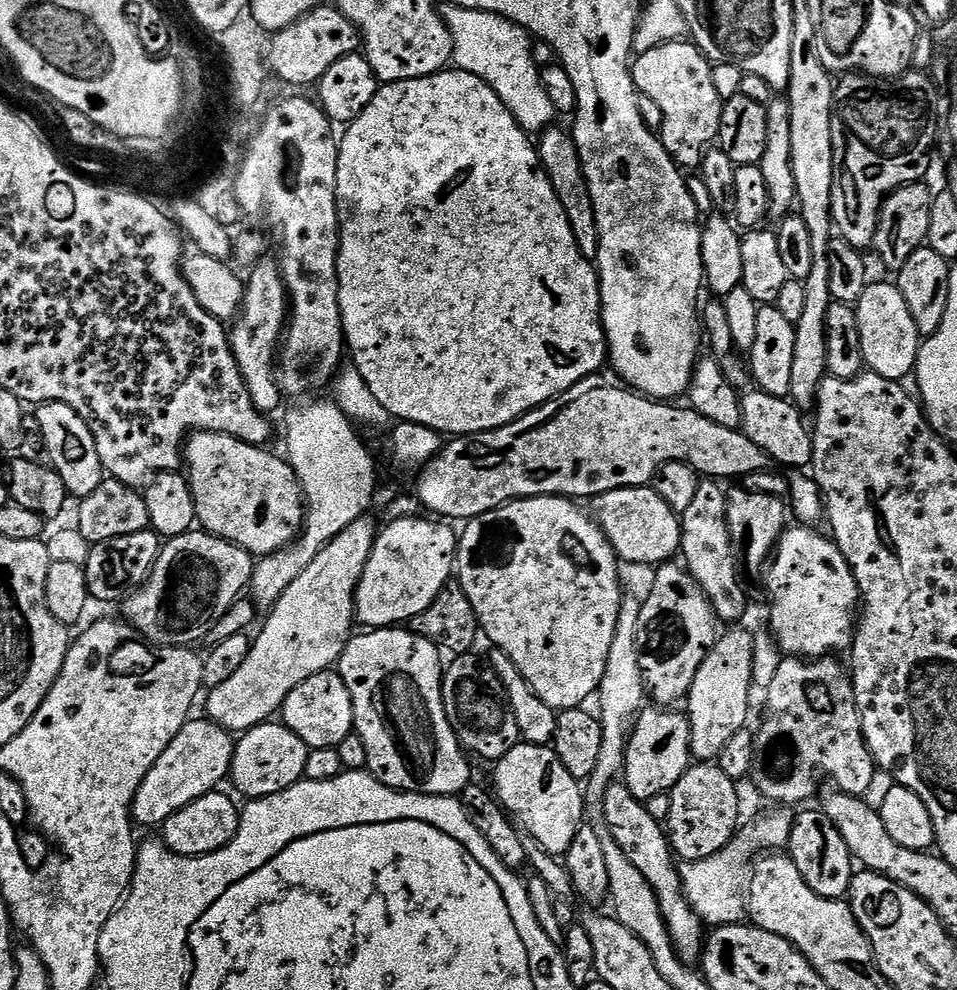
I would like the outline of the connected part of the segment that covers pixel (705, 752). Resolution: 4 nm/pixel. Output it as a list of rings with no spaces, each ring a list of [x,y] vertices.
[[[732,626],[729,632],[721,631],[718,639],[708,649],[706,658],[694,678],[692,688],[686,697],[686,715],[688,717],[688,729],[690,730],[690,742],[692,754],[697,761],[712,762],[722,754],[722,746],[730,742],[733,734],[738,734],[749,723],[748,703],[752,700],[752,636],[744,626]]]

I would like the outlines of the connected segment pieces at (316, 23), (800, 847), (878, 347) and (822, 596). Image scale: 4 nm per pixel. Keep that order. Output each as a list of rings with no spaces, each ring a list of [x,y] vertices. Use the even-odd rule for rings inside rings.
[[[317,6],[282,31],[271,33],[266,44],[266,64],[271,75],[273,72],[288,84],[315,86],[338,58],[357,51],[361,44],[360,34],[350,18],[343,16],[335,6]]]
[[[815,811],[804,812],[793,819],[786,852],[792,857],[794,866],[798,866],[798,874],[802,874],[806,886],[810,886],[814,894],[831,900],[842,900],[847,897],[854,875],[852,852],[846,846],[842,834],[838,834],[838,826],[834,826],[834,822],[826,818],[824,811]]]
[[[869,283],[854,307],[867,371],[877,372],[882,378],[907,381],[907,376],[909,379],[915,373],[922,337],[918,326],[914,326],[910,306],[906,306],[906,298],[902,298],[899,287],[895,283]]]
[[[810,526],[789,527],[776,542],[774,555],[763,573],[764,584],[780,596],[785,592],[788,596],[797,596],[800,600],[776,600],[772,604],[772,613],[768,620],[772,623],[772,636],[778,647],[788,656],[801,658],[822,658],[827,654],[836,654],[839,648],[847,649],[854,635],[854,621],[858,616],[860,604],[860,587],[854,578],[852,568],[846,562],[842,550],[836,541],[824,536]]]

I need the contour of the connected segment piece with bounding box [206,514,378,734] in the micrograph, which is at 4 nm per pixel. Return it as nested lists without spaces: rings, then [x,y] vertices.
[[[365,514],[350,522],[350,526],[346,526],[342,534],[329,542],[316,555],[314,562],[310,562],[310,566],[306,566],[306,570],[302,570],[294,582],[290,582],[290,586],[286,586],[286,594],[282,594],[282,598],[278,598],[276,605],[267,613],[268,621],[265,622],[264,629],[251,641],[242,666],[238,666],[236,673],[231,678],[226,678],[222,686],[207,693],[207,719],[221,724],[233,734],[243,734],[257,724],[271,721],[275,717],[272,715],[275,712],[277,715],[283,709],[284,700],[290,690],[294,690],[294,686],[306,682],[306,678],[314,674],[329,671],[339,661],[354,632],[352,624],[356,620],[356,587],[378,535],[378,524],[370,517],[371,515]]]

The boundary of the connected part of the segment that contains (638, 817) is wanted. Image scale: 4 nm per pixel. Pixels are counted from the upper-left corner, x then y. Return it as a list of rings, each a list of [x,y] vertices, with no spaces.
[[[613,782],[609,785],[604,798],[604,809],[606,826],[610,826],[614,842],[618,842],[618,846],[622,846],[622,854],[626,854],[626,858],[630,858],[634,866],[638,866],[642,878],[646,878],[656,895],[662,918],[666,922],[666,930],[674,942],[674,950],[682,963],[695,965],[704,951],[706,925],[686,898],[678,864],[674,859],[672,846],[668,843],[667,831],[662,827],[661,821],[650,818],[645,801],[636,800],[634,794],[630,794],[627,784],[623,782]]]

